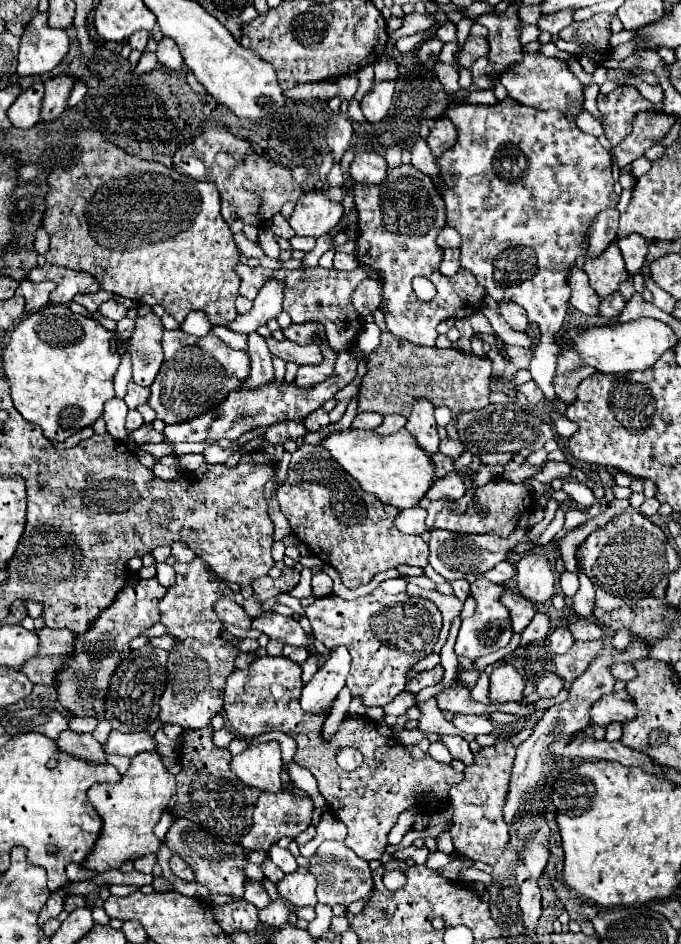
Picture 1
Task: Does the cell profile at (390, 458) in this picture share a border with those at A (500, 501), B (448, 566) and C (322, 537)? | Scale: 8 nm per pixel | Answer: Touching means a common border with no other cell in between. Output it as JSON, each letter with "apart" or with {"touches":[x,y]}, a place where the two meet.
{"A":"apart","B":"apart","C":{"touches":[355,479]}}

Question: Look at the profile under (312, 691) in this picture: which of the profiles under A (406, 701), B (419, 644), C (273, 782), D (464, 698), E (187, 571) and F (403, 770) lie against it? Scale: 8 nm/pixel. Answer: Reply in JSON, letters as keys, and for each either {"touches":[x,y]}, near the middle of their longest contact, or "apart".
{"A":"apart","B":{"touches":[350,659]},"C":"apart","D":"apart","E":"apart","F":{"touches":[304,709]}}

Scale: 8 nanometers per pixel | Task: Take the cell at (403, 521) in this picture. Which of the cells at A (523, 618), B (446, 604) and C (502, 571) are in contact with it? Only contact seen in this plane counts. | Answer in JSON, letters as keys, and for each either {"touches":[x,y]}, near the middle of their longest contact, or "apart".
{"A":"apart","B":"apart","C":"apart"}

